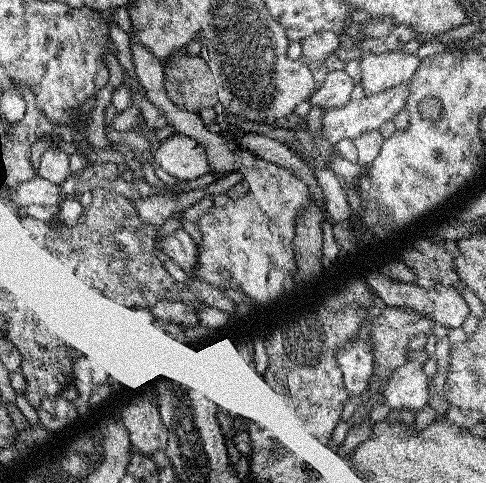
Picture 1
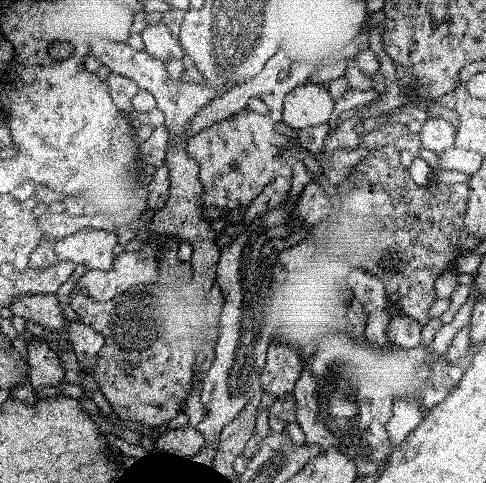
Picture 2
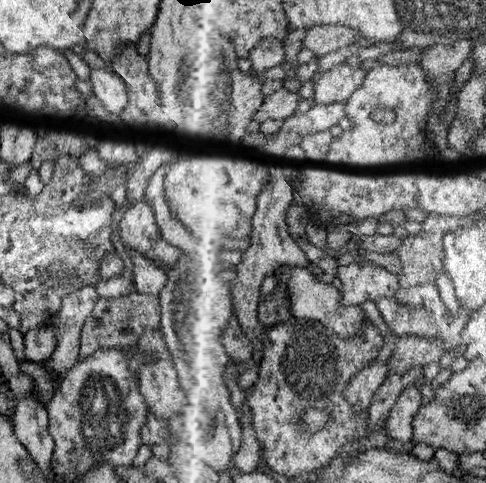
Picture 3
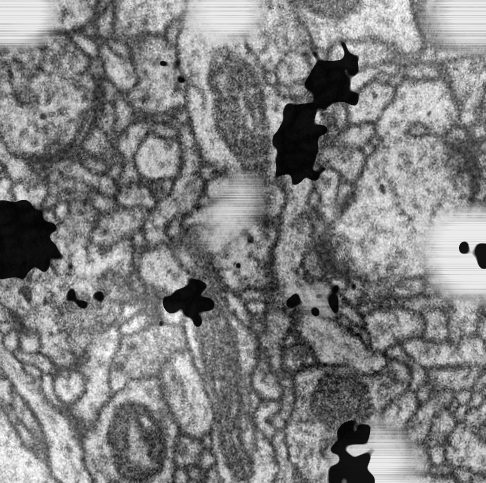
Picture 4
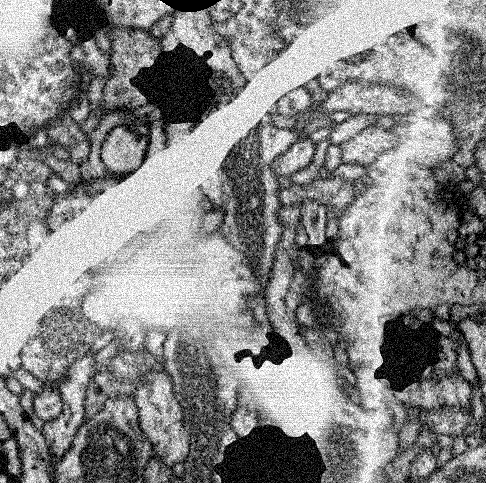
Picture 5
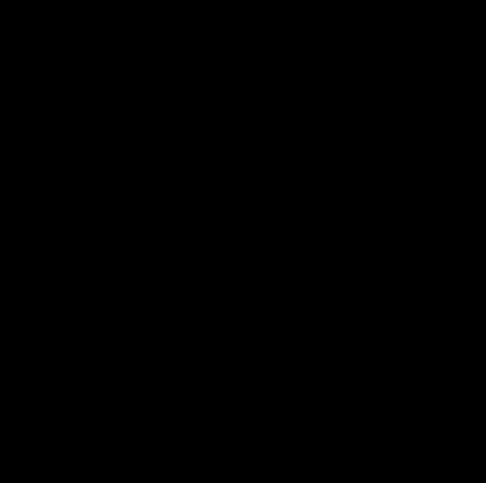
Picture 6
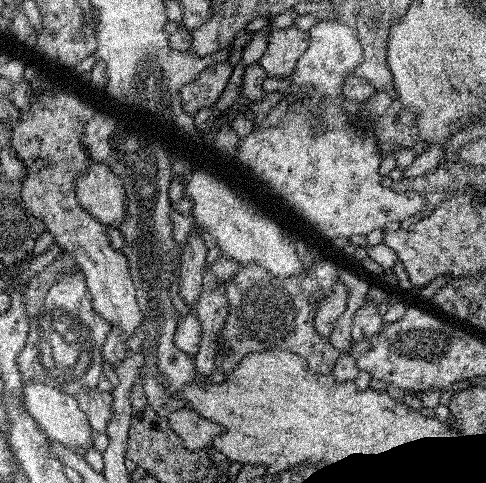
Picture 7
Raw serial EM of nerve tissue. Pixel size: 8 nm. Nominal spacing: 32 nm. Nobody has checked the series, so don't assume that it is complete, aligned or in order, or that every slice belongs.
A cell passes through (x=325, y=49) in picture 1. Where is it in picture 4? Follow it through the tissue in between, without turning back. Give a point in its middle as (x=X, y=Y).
(x=296, y=68)

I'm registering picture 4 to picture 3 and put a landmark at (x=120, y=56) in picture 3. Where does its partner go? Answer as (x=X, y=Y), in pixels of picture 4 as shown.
(x=149, y=52)

